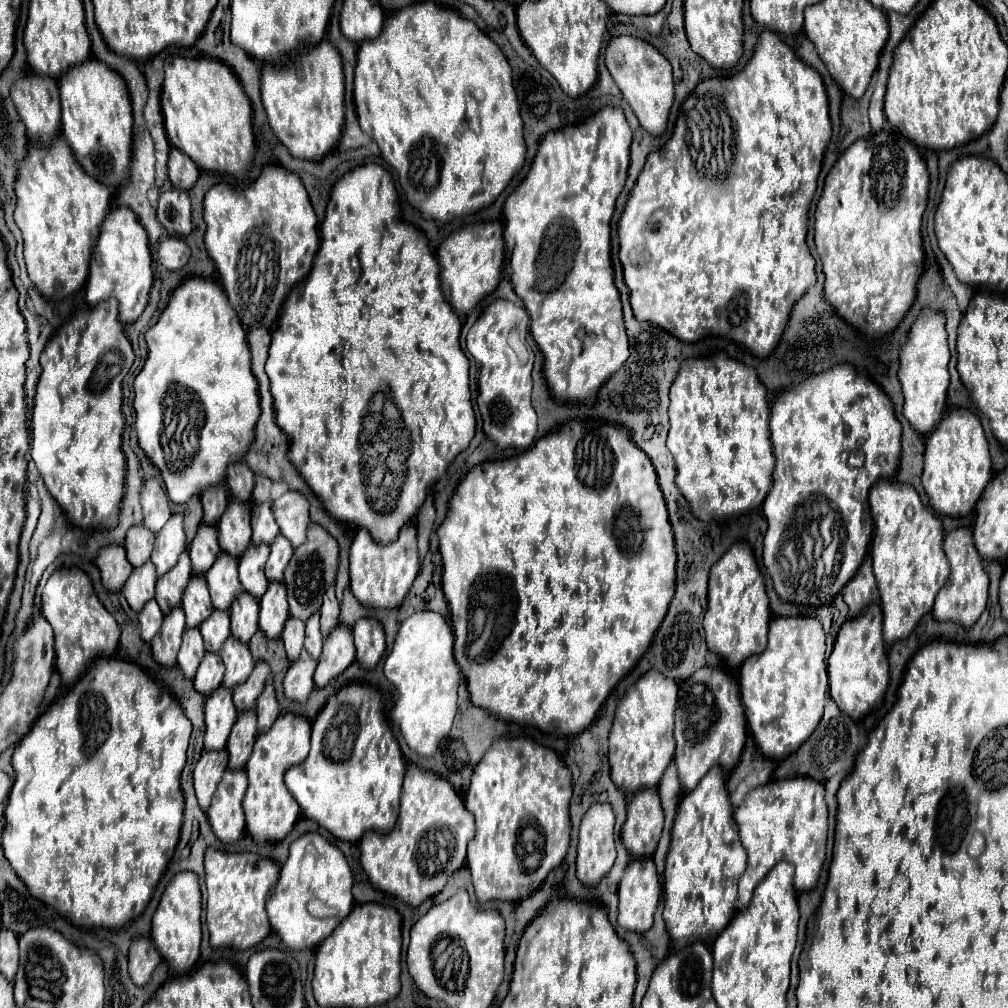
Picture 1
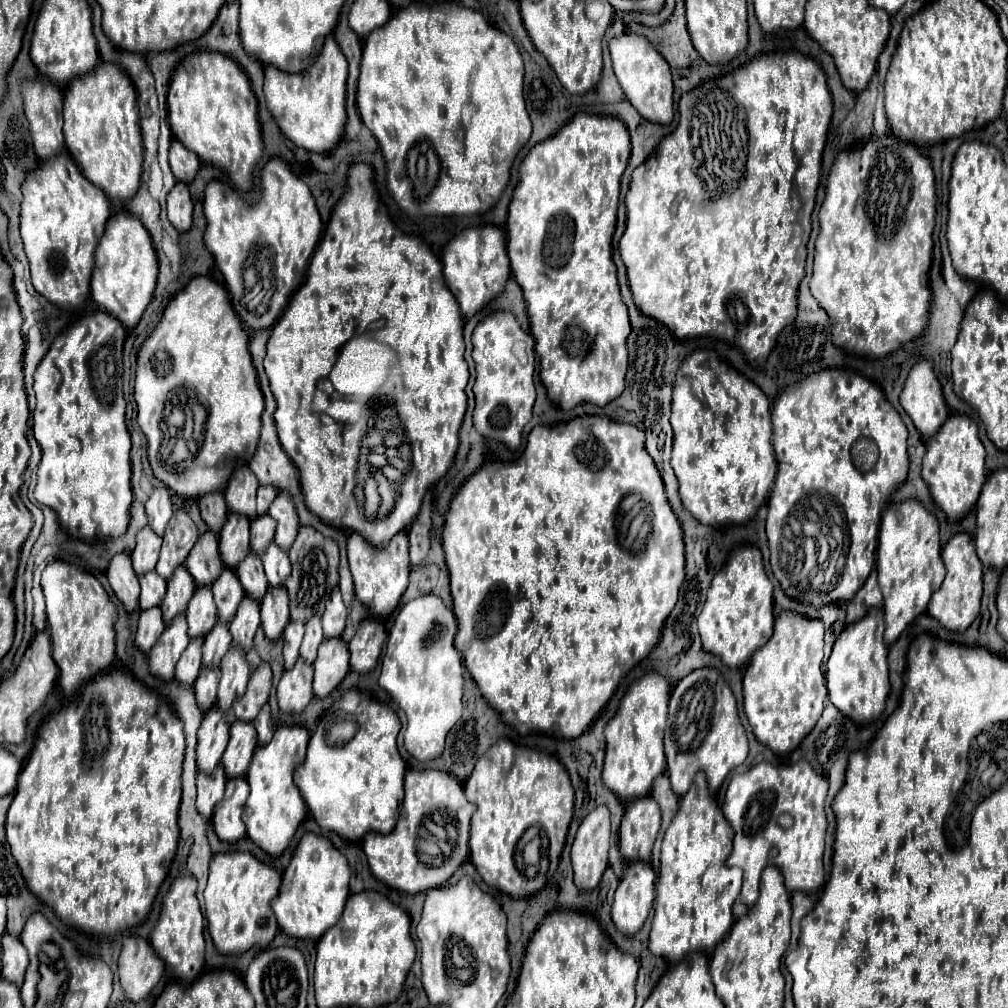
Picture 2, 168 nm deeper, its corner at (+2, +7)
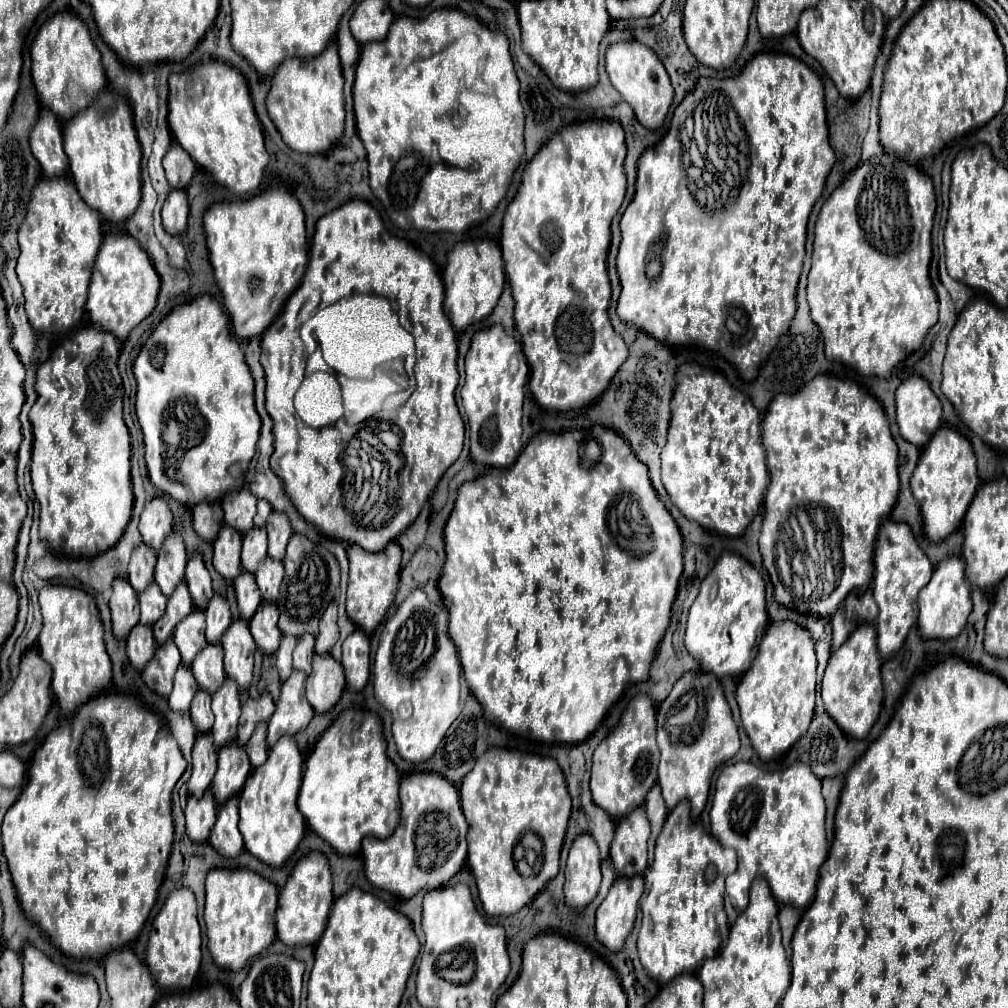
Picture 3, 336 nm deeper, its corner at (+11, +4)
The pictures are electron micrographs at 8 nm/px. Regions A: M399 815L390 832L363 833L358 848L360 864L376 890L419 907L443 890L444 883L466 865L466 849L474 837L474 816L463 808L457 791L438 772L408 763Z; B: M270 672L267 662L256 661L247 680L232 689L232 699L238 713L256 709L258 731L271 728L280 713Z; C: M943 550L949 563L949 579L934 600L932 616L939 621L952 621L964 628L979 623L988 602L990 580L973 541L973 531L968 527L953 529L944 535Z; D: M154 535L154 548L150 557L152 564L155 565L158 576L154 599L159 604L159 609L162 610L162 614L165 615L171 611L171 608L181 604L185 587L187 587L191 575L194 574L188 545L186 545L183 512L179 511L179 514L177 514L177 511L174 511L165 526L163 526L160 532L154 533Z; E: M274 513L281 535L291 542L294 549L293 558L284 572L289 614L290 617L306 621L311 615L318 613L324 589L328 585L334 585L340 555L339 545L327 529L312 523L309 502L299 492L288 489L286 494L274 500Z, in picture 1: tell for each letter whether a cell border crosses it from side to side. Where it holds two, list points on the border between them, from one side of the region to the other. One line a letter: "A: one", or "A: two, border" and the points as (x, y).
A: one
B: two, border (269, 674), (265, 678), (262, 690), (255, 701), (256, 708)
C: one
D: two, border (187, 549), (178, 556), (176, 563), (171, 569), (158, 577)
E: two, border (311, 522), (306, 530), (303, 543), (294, 549)

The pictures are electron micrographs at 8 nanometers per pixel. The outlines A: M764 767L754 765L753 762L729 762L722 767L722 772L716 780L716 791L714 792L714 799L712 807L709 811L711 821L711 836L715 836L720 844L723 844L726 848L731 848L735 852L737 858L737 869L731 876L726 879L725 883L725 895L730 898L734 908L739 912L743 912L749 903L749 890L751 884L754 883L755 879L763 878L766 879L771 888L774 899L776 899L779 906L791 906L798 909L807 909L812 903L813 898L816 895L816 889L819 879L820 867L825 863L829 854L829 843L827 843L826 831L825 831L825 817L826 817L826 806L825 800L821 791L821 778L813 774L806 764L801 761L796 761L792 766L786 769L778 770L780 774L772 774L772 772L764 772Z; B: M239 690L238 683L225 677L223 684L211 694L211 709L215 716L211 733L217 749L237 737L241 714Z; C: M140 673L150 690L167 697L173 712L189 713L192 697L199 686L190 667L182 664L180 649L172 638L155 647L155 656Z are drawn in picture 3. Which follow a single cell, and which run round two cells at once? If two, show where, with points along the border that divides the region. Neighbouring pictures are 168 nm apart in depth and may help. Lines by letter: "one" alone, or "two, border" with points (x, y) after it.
A: one
B: one
C: two, border (181, 662), (173, 674), (172, 687), (168, 696)

